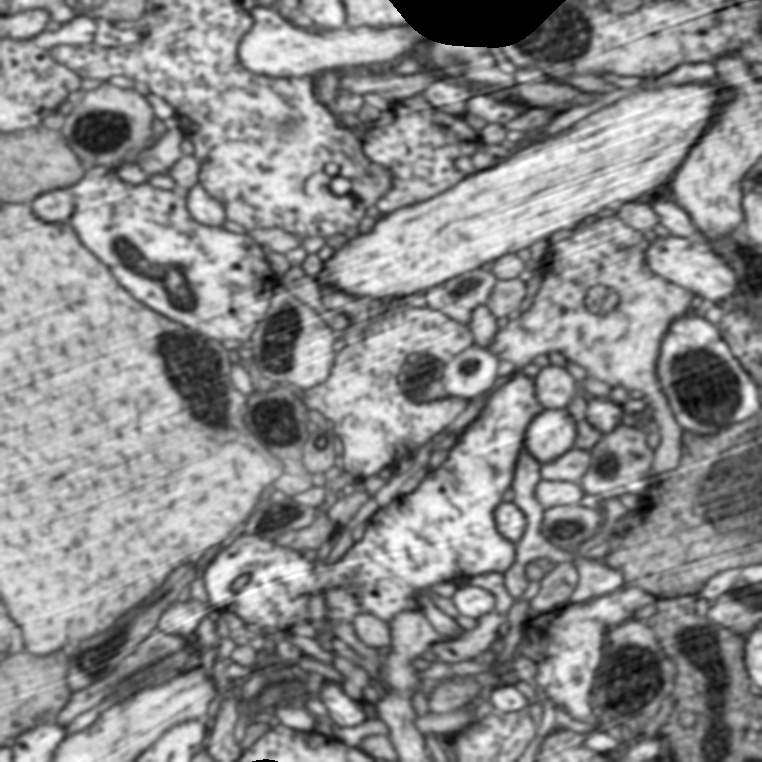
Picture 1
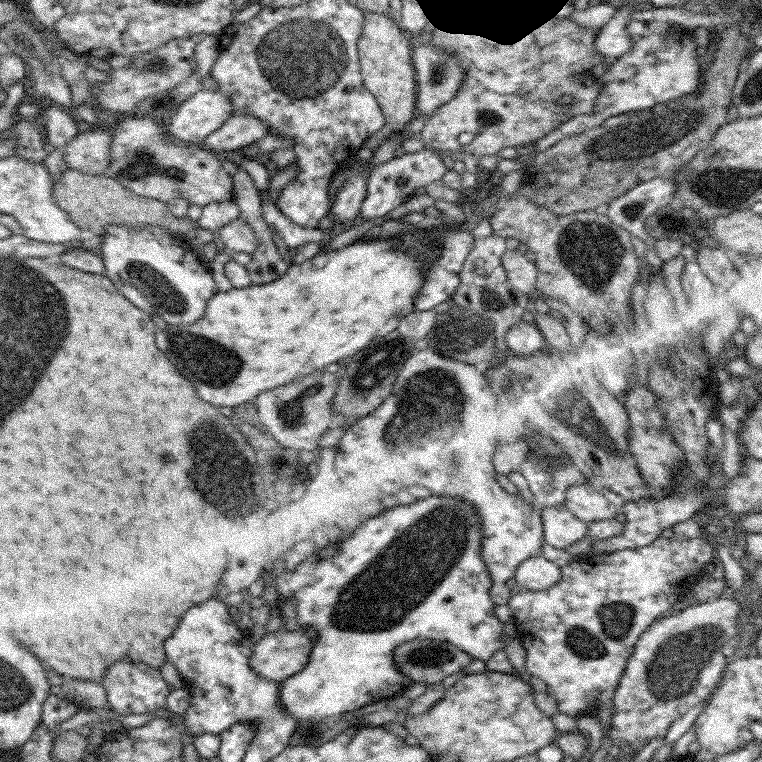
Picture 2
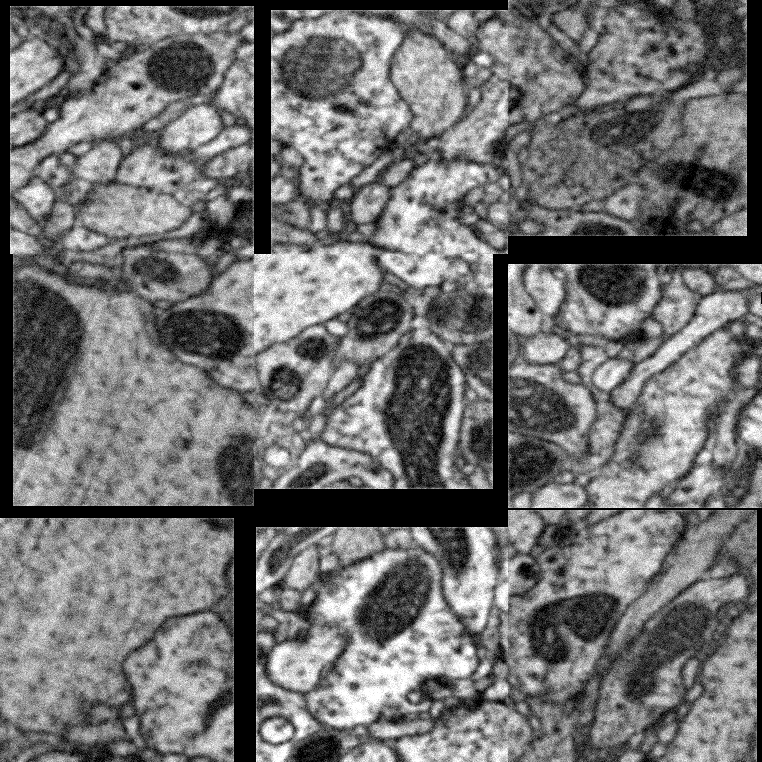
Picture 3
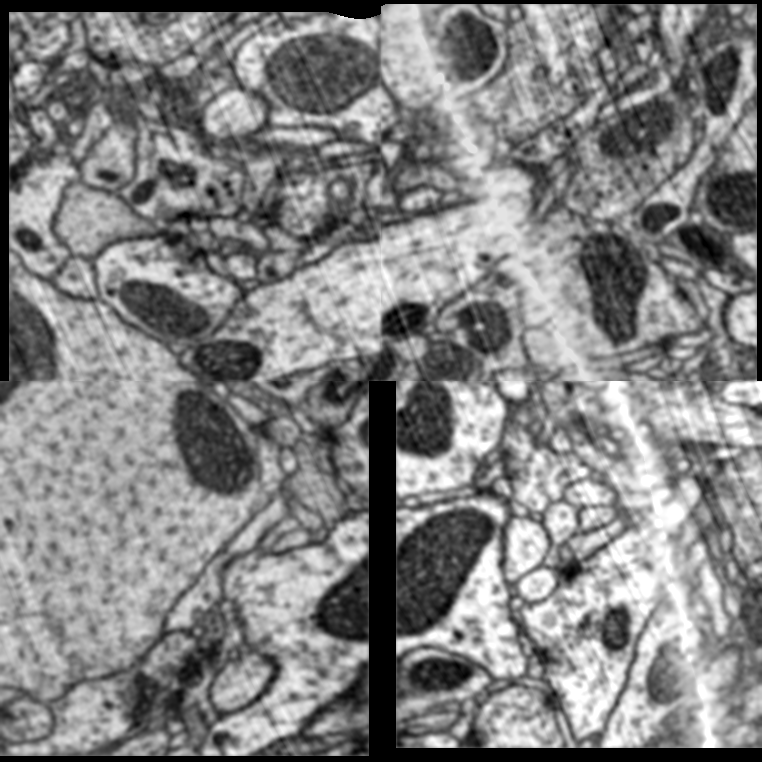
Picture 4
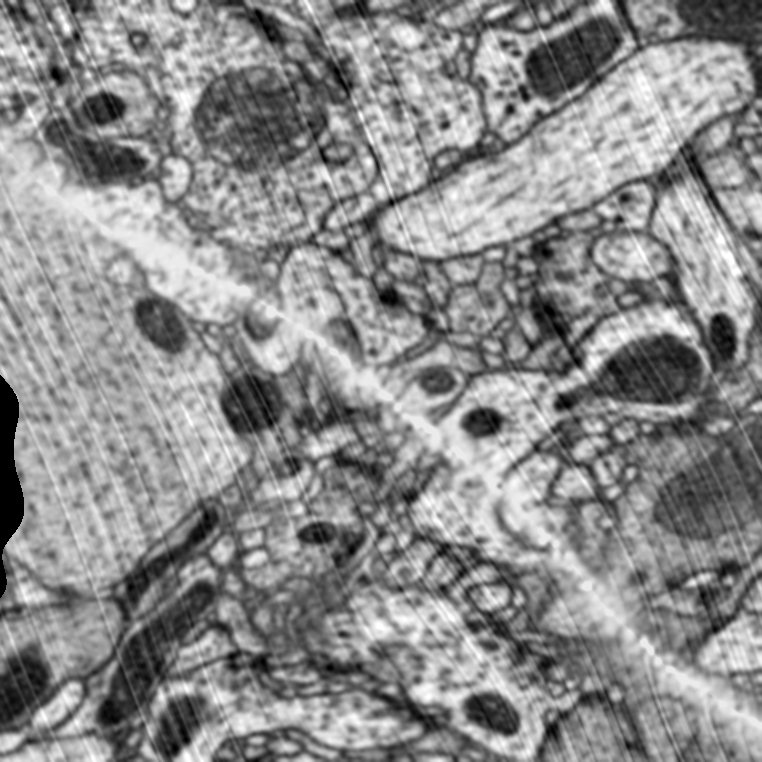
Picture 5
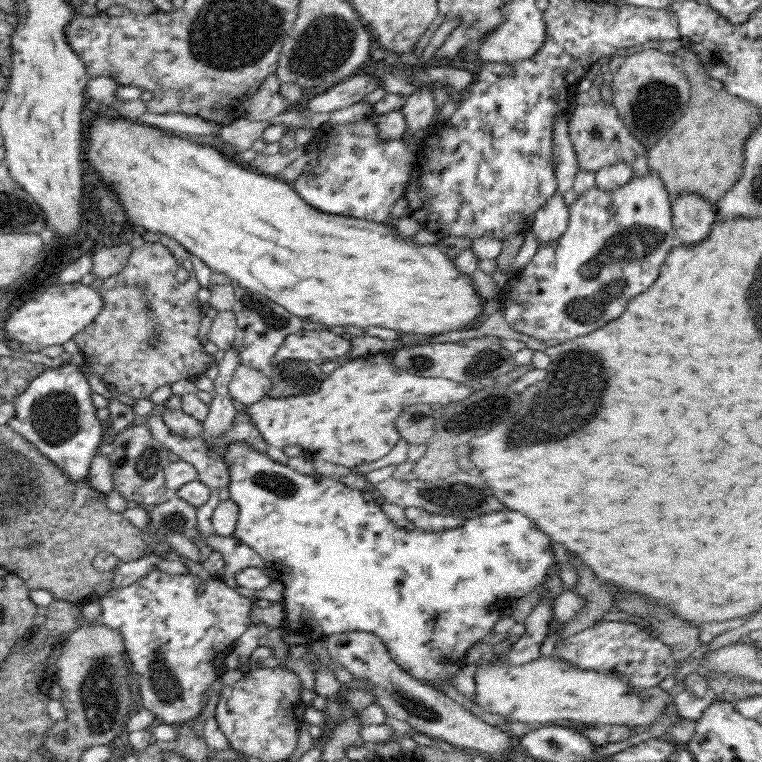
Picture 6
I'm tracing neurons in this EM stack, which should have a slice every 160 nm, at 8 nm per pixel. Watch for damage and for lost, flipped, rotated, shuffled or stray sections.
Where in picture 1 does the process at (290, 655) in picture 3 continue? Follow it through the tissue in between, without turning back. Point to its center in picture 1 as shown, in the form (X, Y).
(121, 734)

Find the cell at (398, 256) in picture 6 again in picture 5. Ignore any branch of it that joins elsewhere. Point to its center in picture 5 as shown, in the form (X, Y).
(632, 123)

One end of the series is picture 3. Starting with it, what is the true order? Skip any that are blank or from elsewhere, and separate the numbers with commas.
3, 2, 4, 6, 1, 5

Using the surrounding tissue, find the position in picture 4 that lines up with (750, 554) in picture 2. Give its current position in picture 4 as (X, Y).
(729, 507)

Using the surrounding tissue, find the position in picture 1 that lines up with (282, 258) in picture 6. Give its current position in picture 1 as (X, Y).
(458, 235)

